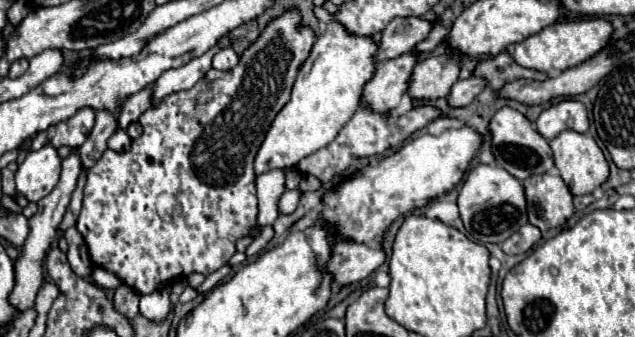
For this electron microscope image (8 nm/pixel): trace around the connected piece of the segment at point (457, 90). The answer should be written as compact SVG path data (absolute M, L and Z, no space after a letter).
M470 77L464 81L456 81L456 85L452 85L450 95L448 95L448 105L450 107L466 107L482 89L484 89L486 81L478 79L478 77Z

